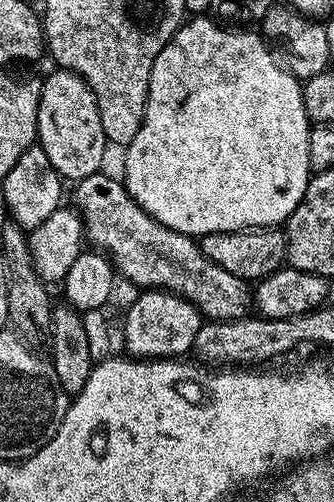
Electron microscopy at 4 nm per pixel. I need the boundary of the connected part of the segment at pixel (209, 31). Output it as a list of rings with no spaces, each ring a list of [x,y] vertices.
[[[193,17],[182,22],[181,26],[177,28],[177,32],[171,37],[171,41],[167,41],[167,45],[159,53],[159,57],[155,57],[155,65],[151,69],[149,78],[149,92],[141,128],[124,148],[125,175],[123,174],[123,182],[129,190],[129,196],[152,219],[184,235],[200,237],[211,233],[247,231],[259,227],[273,229],[284,224],[295,213],[299,201],[303,201],[303,193],[311,178],[307,157],[307,137],[311,120],[303,105],[303,93],[301,92],[303,83],[282,66],[278,56],[271,50],[270,44],[256,30],[253,30],[254,32],[247,31],[251,29],[224,31],[225,27],[220,22],[212,23],[211,20],[205,18],[209,17]]]

